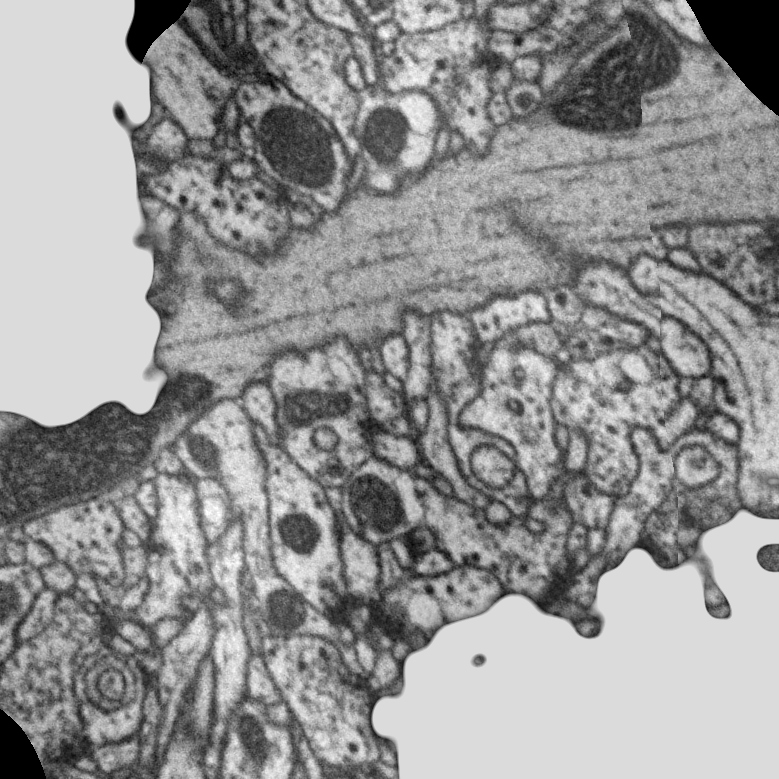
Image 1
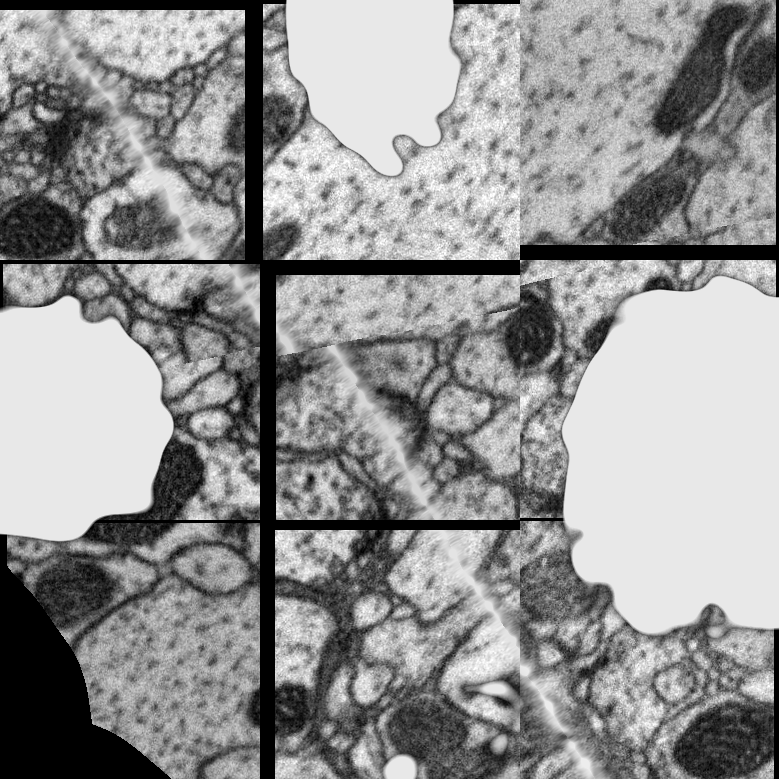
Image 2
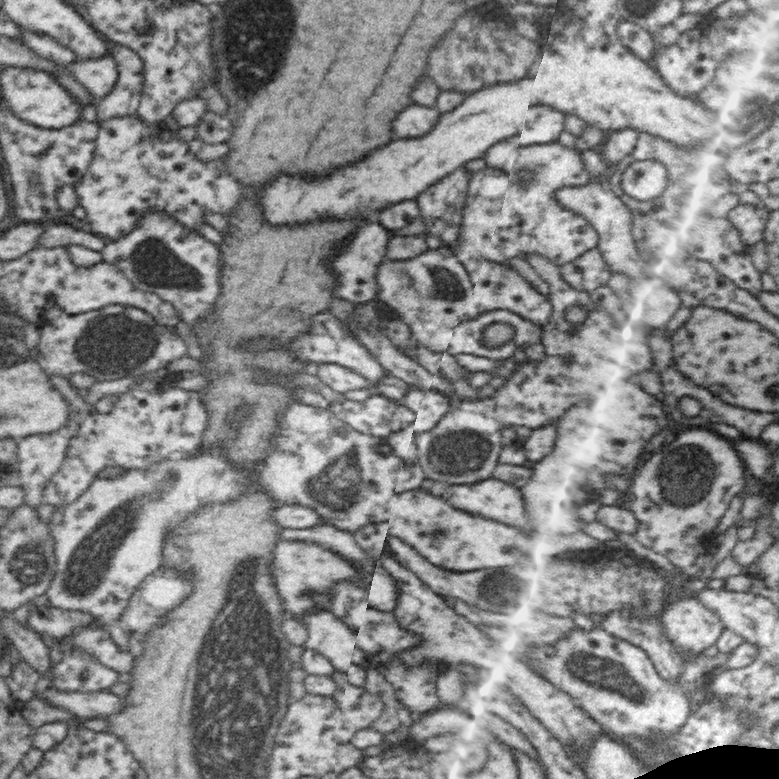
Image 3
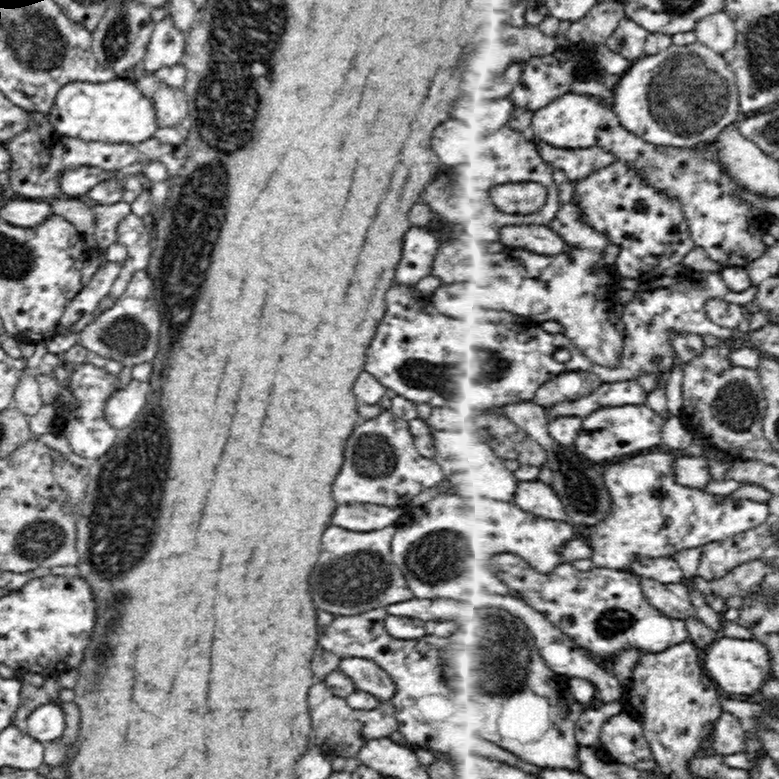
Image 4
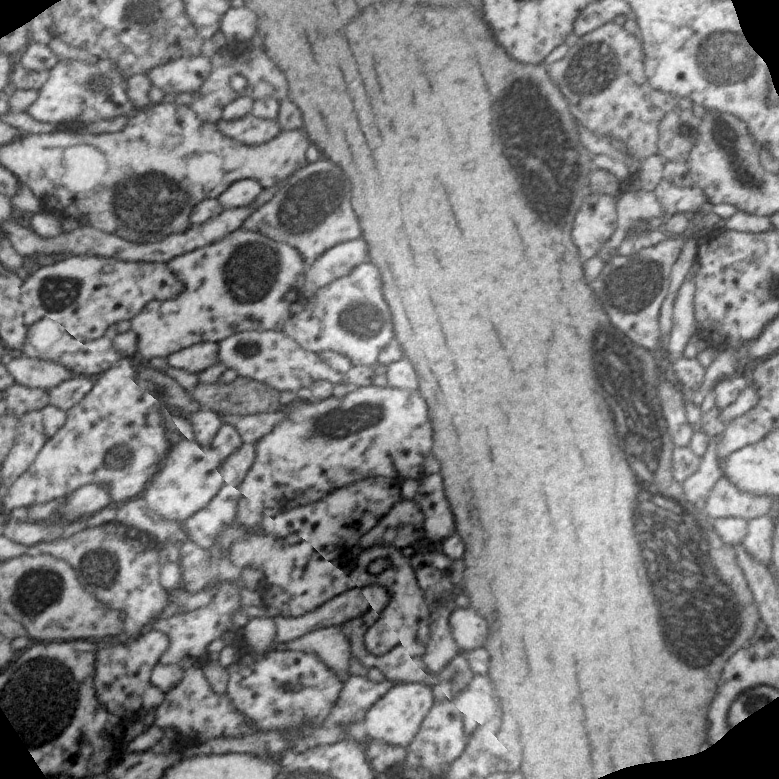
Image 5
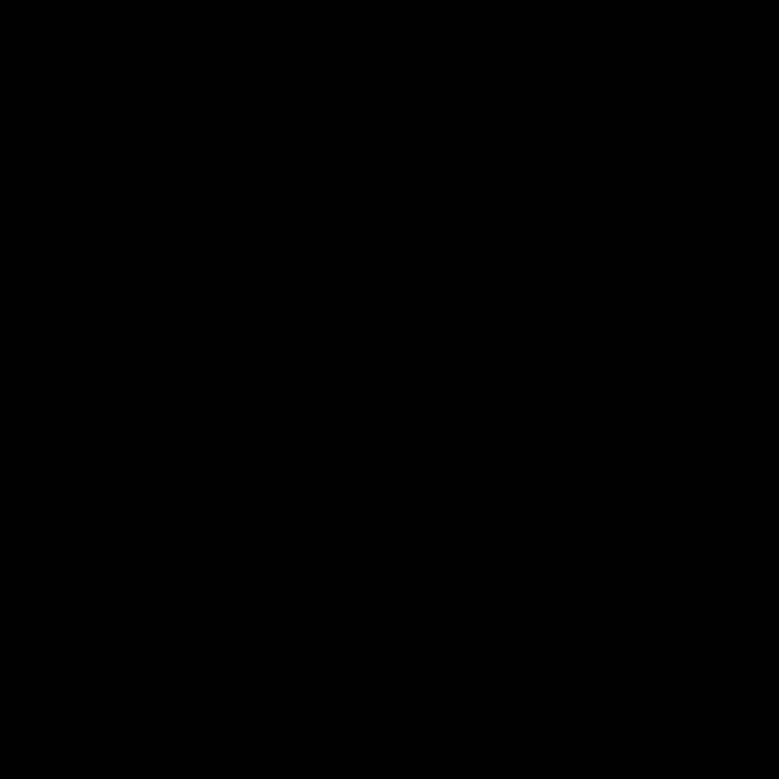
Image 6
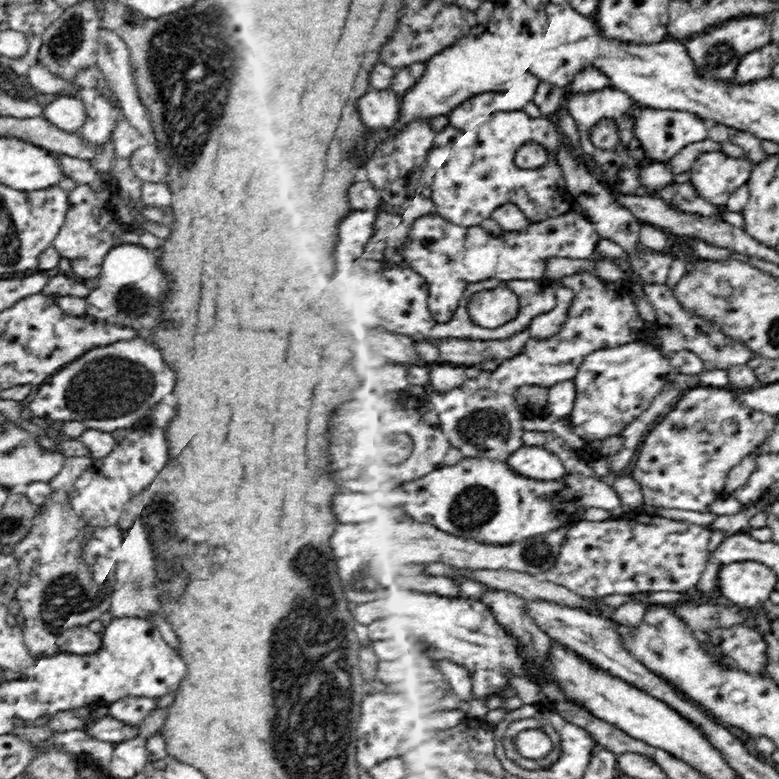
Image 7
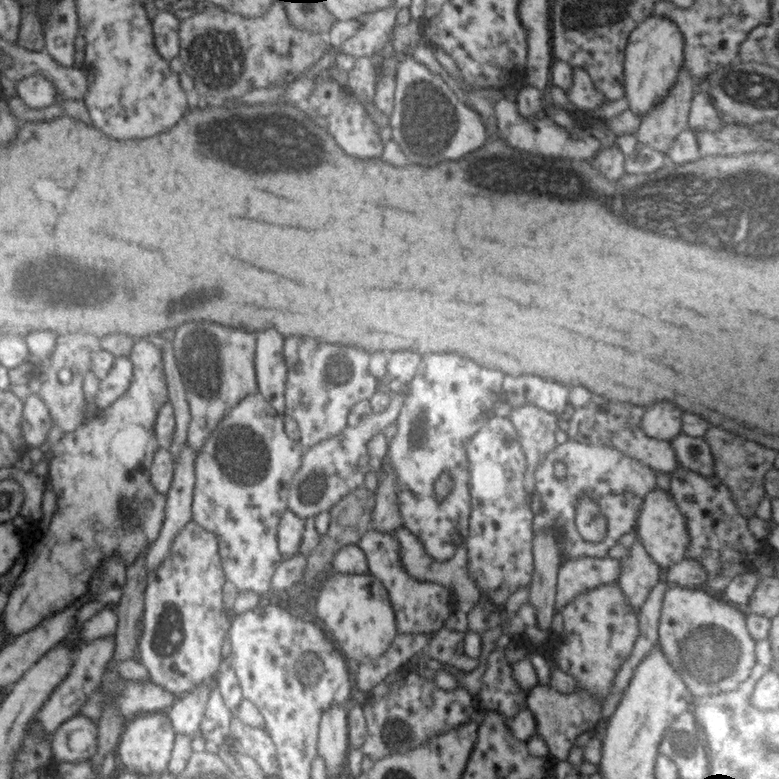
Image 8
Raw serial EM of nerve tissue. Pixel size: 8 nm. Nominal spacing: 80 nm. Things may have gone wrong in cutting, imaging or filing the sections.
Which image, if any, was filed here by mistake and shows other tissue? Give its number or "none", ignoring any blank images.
2

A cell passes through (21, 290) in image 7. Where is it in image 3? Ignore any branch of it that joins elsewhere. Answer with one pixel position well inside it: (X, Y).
(17, 240)

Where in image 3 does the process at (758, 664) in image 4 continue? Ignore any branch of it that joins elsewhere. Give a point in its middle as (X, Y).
(691, 624)

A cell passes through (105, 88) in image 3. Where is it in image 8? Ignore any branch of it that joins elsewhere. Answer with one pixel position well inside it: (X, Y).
(702, 117)

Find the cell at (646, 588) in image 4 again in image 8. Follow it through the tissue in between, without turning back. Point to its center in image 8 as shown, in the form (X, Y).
(185, 714)

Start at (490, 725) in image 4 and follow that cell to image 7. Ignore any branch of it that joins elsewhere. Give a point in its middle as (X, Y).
(466, 630)

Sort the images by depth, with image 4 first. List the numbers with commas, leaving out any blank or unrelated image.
4, 5, 8, 7, 1, 3

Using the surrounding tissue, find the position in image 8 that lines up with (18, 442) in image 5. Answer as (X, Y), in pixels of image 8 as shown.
(249, 750)

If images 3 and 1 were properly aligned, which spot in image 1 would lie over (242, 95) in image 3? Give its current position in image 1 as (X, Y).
(574, 110)

